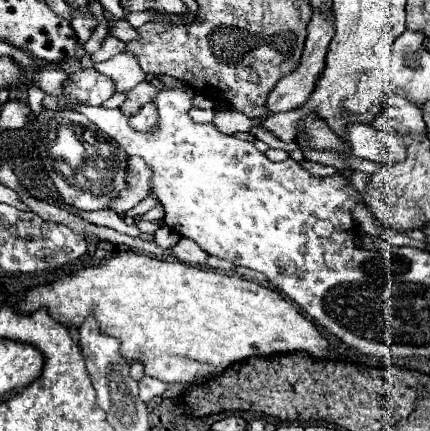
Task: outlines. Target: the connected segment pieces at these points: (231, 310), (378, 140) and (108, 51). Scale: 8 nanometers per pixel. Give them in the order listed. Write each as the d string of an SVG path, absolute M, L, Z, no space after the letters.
M122 252L96 266L80 268L62 280L36 286L28 290L24 298L16 300L20 314L32 314L38 308L46 308L48 314L66 328L80 328L88 314L96 316L94 320L100 332L120 340L120 356L124 356L126 362L142 362L144 376L158 378L166 384L196 384L196 380L218 376L230 364L250 356L304 350L316 358L328 358L330 350L318 328L276 290L238 278L236 274L200 270L184 262L166 262L134 252Z
M368 124L348 126L348 140L354 156L382 166L402 162L408 150L408 144L396 132L386 132Z
M106 36L100 50L92 54L92 60L94 62L104 62L104 60L116 56L116 54L122 54L122 52L124 52L124 42L114 38L114 36Z

